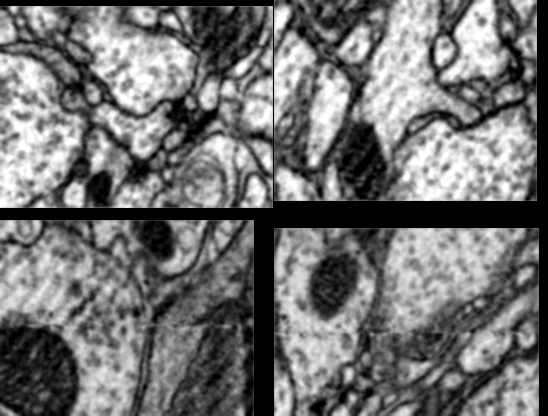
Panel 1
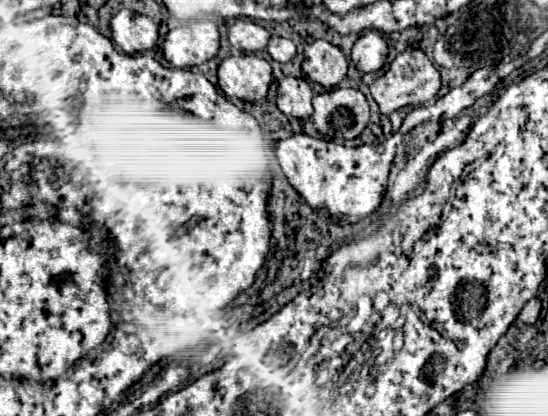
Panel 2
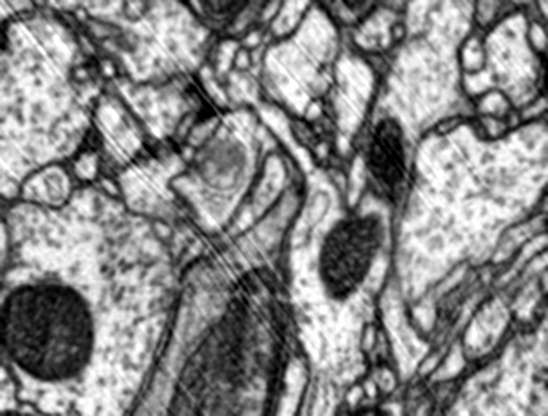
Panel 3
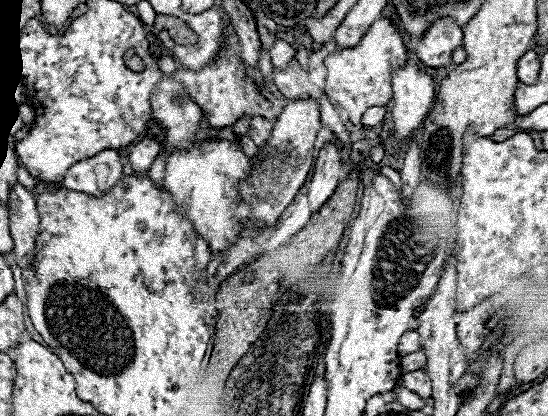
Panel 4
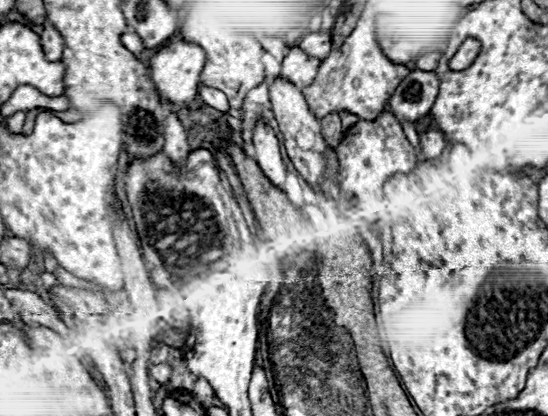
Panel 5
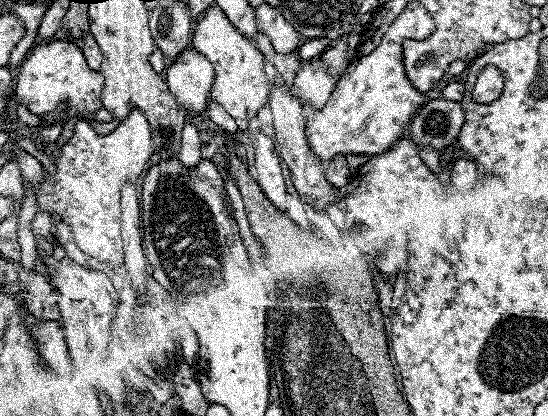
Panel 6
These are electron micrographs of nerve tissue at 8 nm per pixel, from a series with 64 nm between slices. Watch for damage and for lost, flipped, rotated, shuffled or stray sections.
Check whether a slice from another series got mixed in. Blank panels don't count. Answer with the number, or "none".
2

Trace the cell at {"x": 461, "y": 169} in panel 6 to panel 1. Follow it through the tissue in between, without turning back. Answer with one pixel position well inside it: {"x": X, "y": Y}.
{"x": 73, "y": 195}

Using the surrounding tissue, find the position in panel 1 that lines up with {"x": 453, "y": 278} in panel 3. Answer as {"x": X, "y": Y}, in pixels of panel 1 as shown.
{"x": 448, "y": 308}

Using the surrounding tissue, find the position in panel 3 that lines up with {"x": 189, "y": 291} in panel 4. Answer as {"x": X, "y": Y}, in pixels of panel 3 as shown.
{"x": 156, "y": 273}

